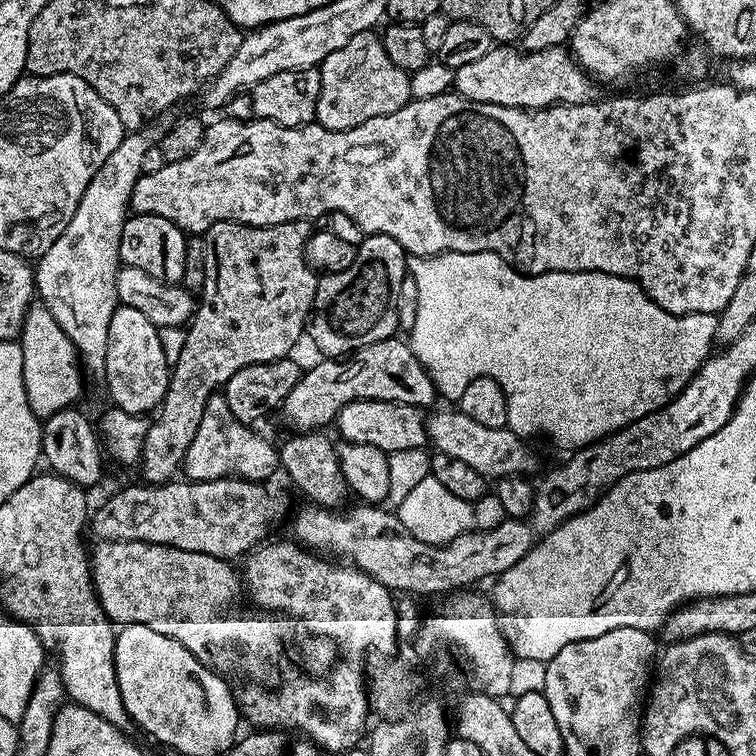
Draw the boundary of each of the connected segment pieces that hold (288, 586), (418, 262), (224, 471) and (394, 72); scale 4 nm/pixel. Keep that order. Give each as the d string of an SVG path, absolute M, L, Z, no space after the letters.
M295 542L289 544L265 543L248 553L243 561L242 584L246 589L246 596L257 604L257 609L268 614L283 614L301 620L312 636L324 636L336 645L339 655L348 659L341 659L331 669L329 680L317 678L315 675L292 676L277 692L267 692L264 686L248 686L252 688L239 689L238 703L240 715L245 721L252 723L256 730L295 730L299 735L308 737L317 748L325 753L336 752L343 754L348 748L355 748L361 743L360 731L370 717L370 697L366 687L366 672L360 669L356 659L363 652L377 652L377 657L388 658L398 645L396 635L397 601L393 593L382 582L370 578L361 568L353 568L348 562L333 562L323 555L317 554Z
M443 252L437 256L413 256L407 261L406 268L418 284L417 318L410 331L410 343L418 362L422 362L422 366L430 374L437 393L443 399L445 396L452 402L459 402L466 386L470 386L474 378L494 378L494 382L498 382L498 386L502 386L506 394L508 427L517 436L529 438L528 436L536 436L541 432L542 435L549 436L558 447L568 448L567 450L595 444L603 436L609 436L611 432L625 428L630 422L658 411L692 381L693 374L699 372L714 348L716 316L713 313L695 312L685 316L670 314L662 310L662 306L655 304L638 284L627 280L625 276L611 276L605 272L547 272L541 276L529 276L516 271L497 252Z
M223 395L212 396L207 408L198 422L198 434L194 434L194 442L190 442L190 450L186 450L186 458L182 472L189 481L197 480L255 480L271 481L271 476L278 472L278 452L268 445L264 436L256 433L255 427L238 422L234 414L230 414Z
M375 31L354 34L342 50L334 50L318 67L320 97L315 123L335 132L362 126L362 122L370 122L370 118L394 114L394 110L402 110L402 106L413 99L409 73L390 62L383 39Z

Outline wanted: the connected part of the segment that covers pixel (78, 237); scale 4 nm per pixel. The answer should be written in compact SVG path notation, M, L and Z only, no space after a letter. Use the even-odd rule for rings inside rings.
M153 122L147 128L129 131L120 141L114 150L114 154L110 154L110 158L106 158L106 162L102 162L102 166L98 166L98 170L94 174L94 178L90 178L90 186L86 186L86 194L82 194L82 198L78 202L78 206L74 210L74 218L70 219L66 230L62 230L62 234L54 242L54 246L50 246L50 250L46 250L35 261L34 275L36 278L36 296L50 310L50 314L54 314L54 322L58 322L58 326L62 326L62 330L66 334L66 338L70 338L70 342L74 342L76 351L80 354L80 363L83 371L88 372L97 382L103 381L104 367L106 366L106 346L108 345L108 331L110 330L110 318L114 318L114 310L118 307L118 286L116 279L118 278L118 270L122 267L120 262L120 239L122 238L122 226L127 222L130 215L130 205L132 202L132 191L138 182L138 178L144 175L142 170L142 162L146 159L146 150L157 147L161 138L164 136L165 125L160 122Z

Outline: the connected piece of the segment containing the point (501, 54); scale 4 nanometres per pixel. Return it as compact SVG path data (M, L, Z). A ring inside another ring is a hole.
M493 46L486 54L482 54L482 58L455 69L454 91L459 96L465 96L474 102L486 102L511 108L535 110L550 108L553 104L591 104L597 99L596 87L598 87L597 81L577 64L575 56L564 46L537 52L526 52L516 46Z

